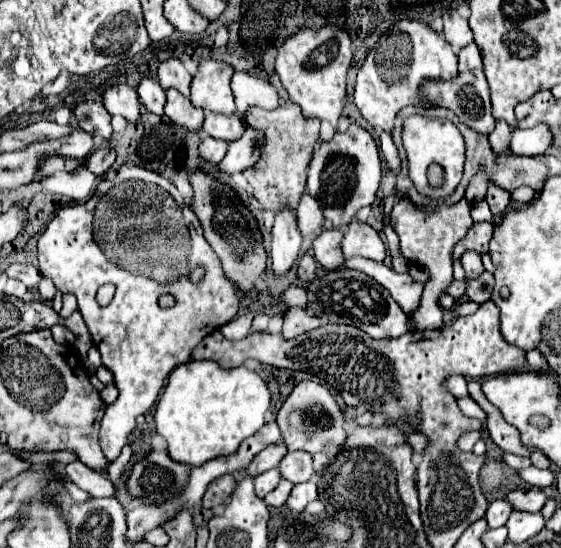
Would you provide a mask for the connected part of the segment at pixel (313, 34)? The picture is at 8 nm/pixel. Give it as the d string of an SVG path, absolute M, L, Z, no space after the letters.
M324 26L320 30L302 28L298 34L290 36L276 56L276 74L286 88L290 100L302 108L306 118L328 120L336 126L346 98L346 74L352 62L350 36L334 26Z

